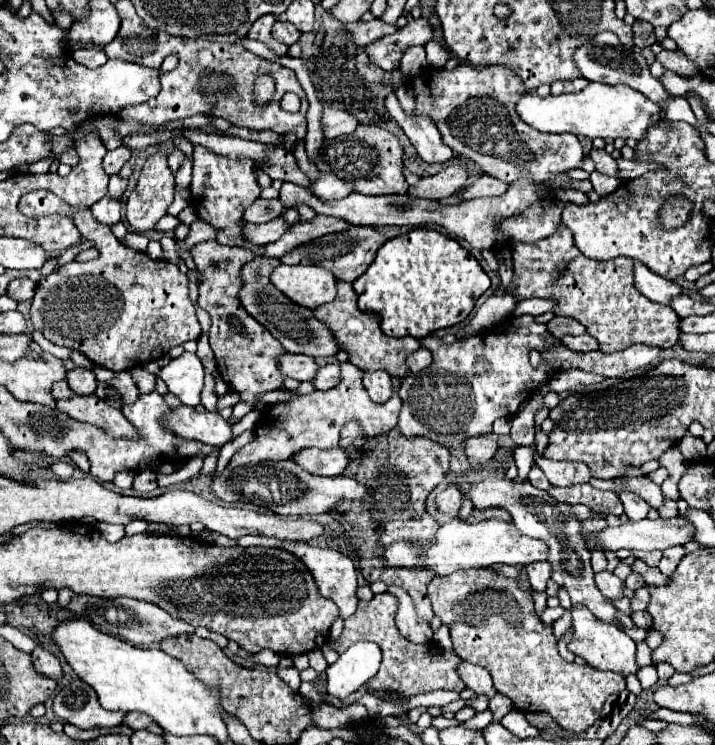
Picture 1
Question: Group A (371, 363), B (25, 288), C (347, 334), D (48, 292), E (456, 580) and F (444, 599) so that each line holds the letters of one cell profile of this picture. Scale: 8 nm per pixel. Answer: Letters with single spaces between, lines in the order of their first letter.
A C
B
D
E F

